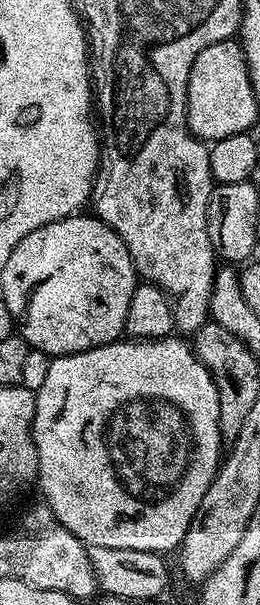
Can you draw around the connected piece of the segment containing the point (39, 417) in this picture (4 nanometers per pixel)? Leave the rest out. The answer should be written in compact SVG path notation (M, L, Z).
M169 336L166 338L153 338L151 340L117 340L99 346L93 350L86 352L78 352L77 354L61 354L52 358L50 364L50 372L46 372L46 381L42 383L42 388L35 391L36 411L34 412L34 420L32 421L32 439L36 445L36 455L38 456L38 490L44 493L43 501L54 512L56 519L70 532L74 532L74 536L78 536L78 540L83 542L85 546L101 546L102 548L134 548L135 550L155 550L157 552L165 552L164 550L175 551L180 546L183 538L186 536L187 530L190 528L191 522L195 518L195 514L202 504L203 496L206 495L210 484L215 480L216 474L220 470L222 461L222 450L220 452L220 442L222 443L222 435L220 432L220 397L218 396L218 388L212 379L212 373L198 360L195 350L183 337Z

